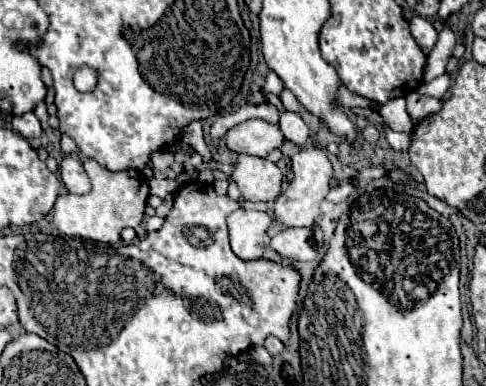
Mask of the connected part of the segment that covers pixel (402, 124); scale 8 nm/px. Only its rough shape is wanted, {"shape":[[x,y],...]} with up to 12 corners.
{"shape":[[393,98],[377,108],[393,130],[411,132],[405,98]]}

